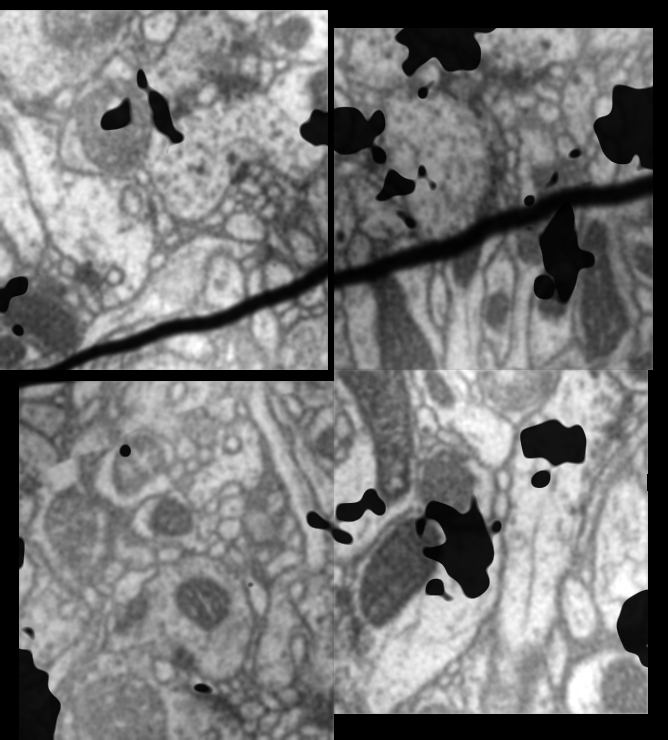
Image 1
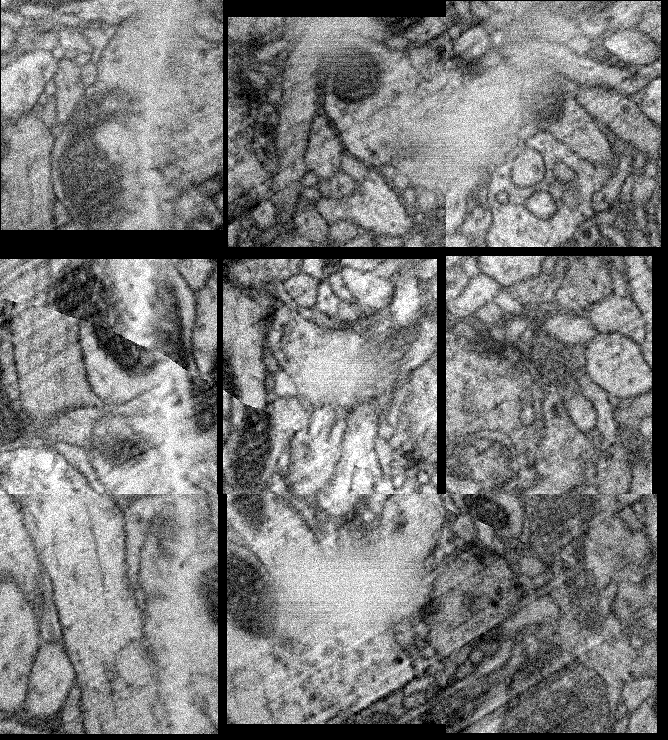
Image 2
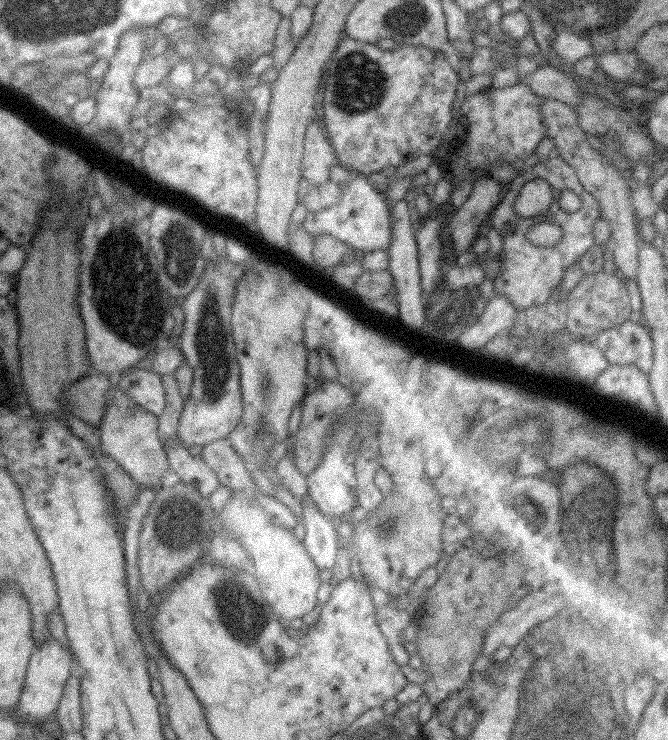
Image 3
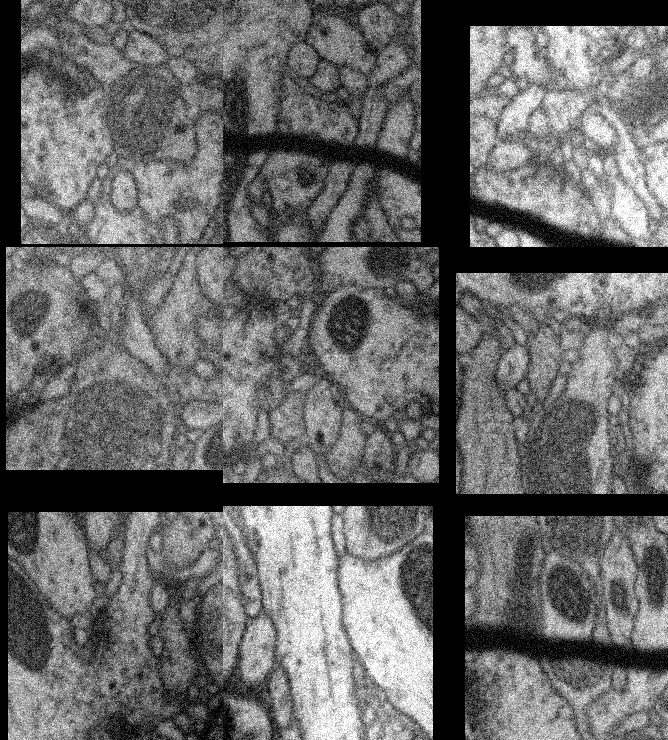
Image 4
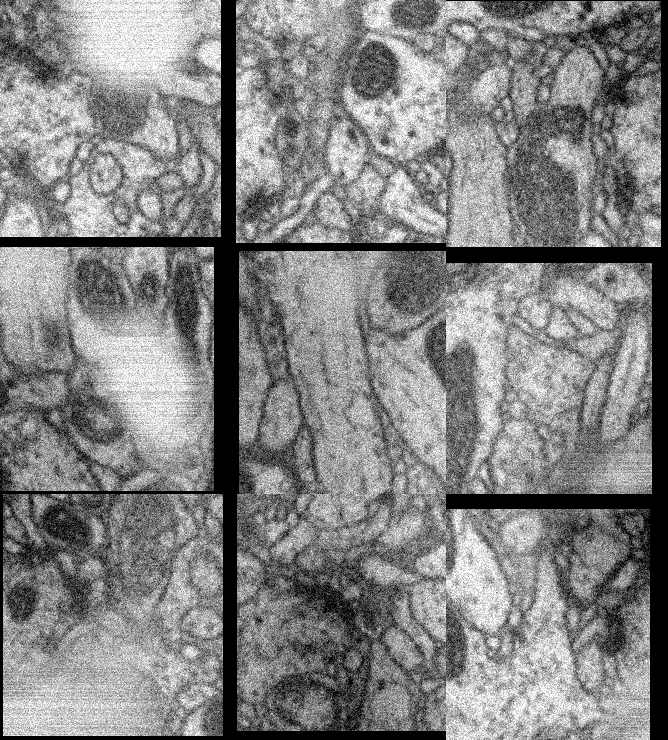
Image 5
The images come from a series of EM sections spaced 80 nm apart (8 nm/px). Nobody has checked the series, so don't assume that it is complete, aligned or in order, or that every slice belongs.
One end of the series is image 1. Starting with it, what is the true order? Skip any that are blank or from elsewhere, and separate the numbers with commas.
1, 4, 5, 2, 3

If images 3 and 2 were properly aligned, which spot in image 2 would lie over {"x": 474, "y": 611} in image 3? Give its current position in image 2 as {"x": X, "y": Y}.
{"x": 462, "y": 614}

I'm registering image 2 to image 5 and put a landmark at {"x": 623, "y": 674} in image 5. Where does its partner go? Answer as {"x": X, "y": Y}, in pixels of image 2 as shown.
{"x": 440, "y": 641}

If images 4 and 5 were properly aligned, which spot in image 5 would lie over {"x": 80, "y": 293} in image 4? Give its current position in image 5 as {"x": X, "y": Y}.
{"x": 73, "y": 584}

